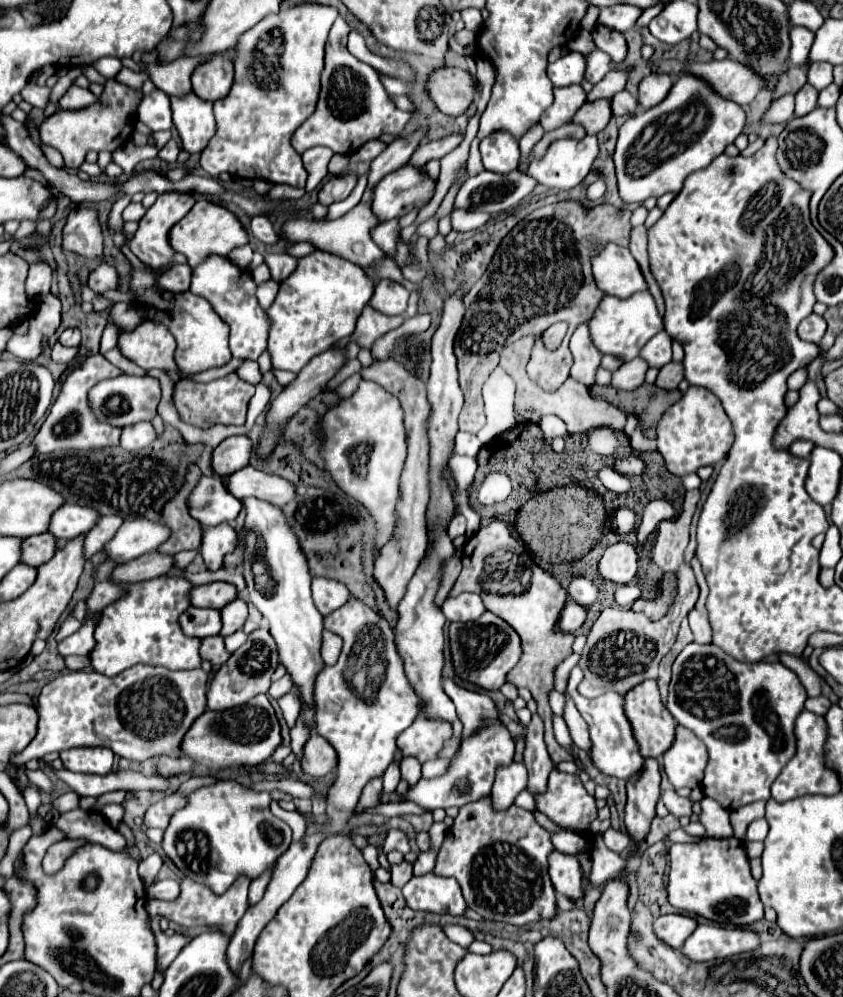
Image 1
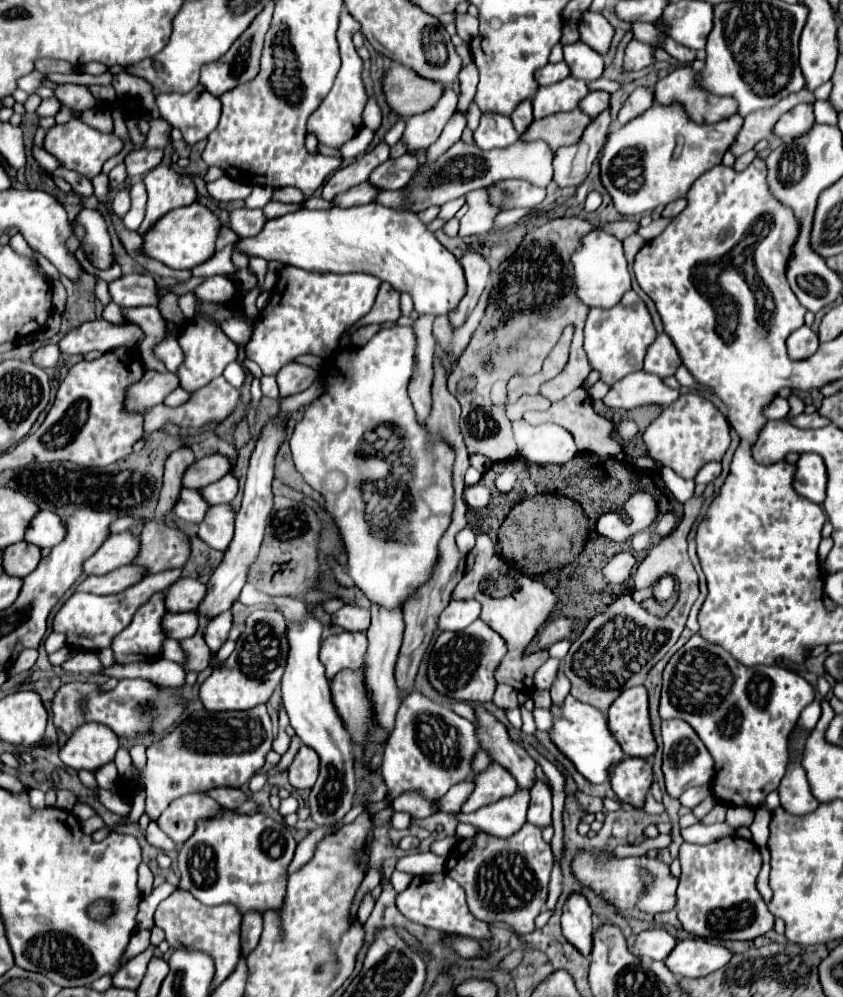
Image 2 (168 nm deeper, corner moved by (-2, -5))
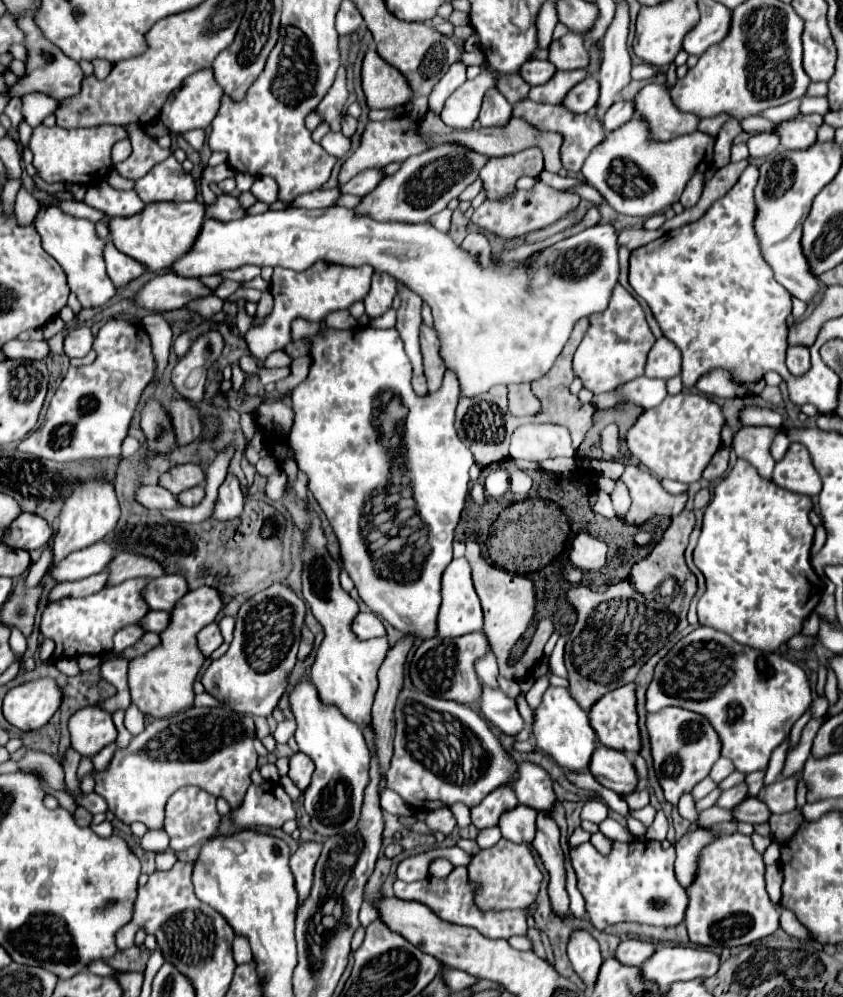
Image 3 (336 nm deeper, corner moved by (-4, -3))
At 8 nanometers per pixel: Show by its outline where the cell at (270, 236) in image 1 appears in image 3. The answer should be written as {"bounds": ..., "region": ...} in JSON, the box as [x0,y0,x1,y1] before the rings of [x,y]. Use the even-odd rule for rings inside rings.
{"bounds":[207,194,247,222],"region":[[[221,194],[217,196],[215,206],[207,208],[207,218],[217,218],[221,222],[231,222],[247,216],[247,210],[239,204],[239,200],[231,194]]]}

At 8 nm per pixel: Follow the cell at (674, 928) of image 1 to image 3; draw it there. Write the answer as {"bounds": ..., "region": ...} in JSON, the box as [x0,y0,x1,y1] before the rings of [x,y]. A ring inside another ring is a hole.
{"bounds":[615,938,657,966],"region":[[[629,938],[619,944],[619,948],[615,950],[615,956],[627,966],[639,966],[643,964],[643,960],[647,960],[647,956],[651,956],[651,952],[655,952],[655,948],[657,944],[651,940]]]}

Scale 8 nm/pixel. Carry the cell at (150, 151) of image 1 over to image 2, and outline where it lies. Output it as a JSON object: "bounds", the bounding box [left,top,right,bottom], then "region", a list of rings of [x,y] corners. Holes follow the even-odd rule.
{"bounds":[143,118,171,148],"region":[[[163,118],[149,120],[149,134],[147,134],[147,142],[143,146],[165,148],[169,142],[169,136],[171,136],[171,126]]]}

